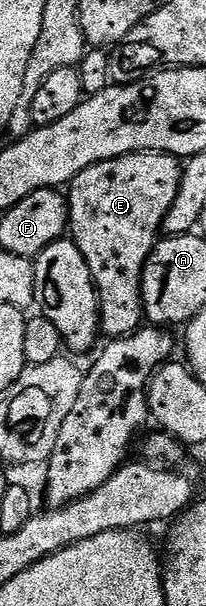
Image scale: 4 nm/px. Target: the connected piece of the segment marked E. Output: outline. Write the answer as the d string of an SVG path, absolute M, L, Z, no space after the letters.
M136 153L89 165L89 169L77 173L66 188L69 237L77 249L81 249L81 257L85 257L91 270L99 294L99 326L108 340L123 339L144 326L143 267L161 238L163 222L169 209L173 209L173 201L177 201L182 180L183 167L176 156Z

